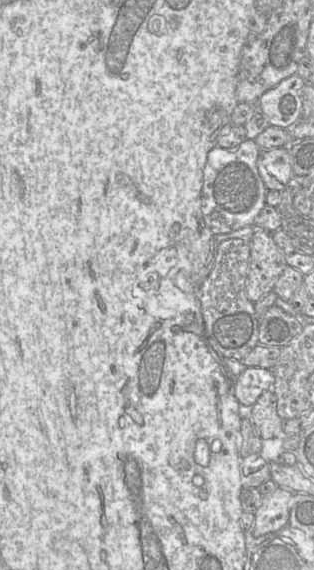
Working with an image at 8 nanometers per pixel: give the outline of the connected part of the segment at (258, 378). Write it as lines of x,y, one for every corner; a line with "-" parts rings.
246,367
234,382
234,394
240,407
252,407
264,391
272,388
274,381
270,369

